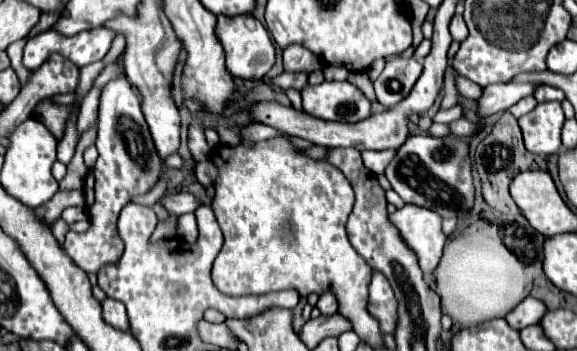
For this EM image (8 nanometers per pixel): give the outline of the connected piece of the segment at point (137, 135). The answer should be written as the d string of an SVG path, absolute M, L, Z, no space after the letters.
M121 57L117 59L117 67L119 75L101 89L99 135L95 143L99 157L84 181L91 227L85 233L67 231L65 239L65 253L73 259L77 267L81 267L87 273L97 273L103 265L115 263L121 257L123 243L115 231L119 213L129 203L131 197L147 193L157 183L157 177L163 171L163 161L155 153L149 127L141 113L139 97L131 89L131 83L125 79Z

